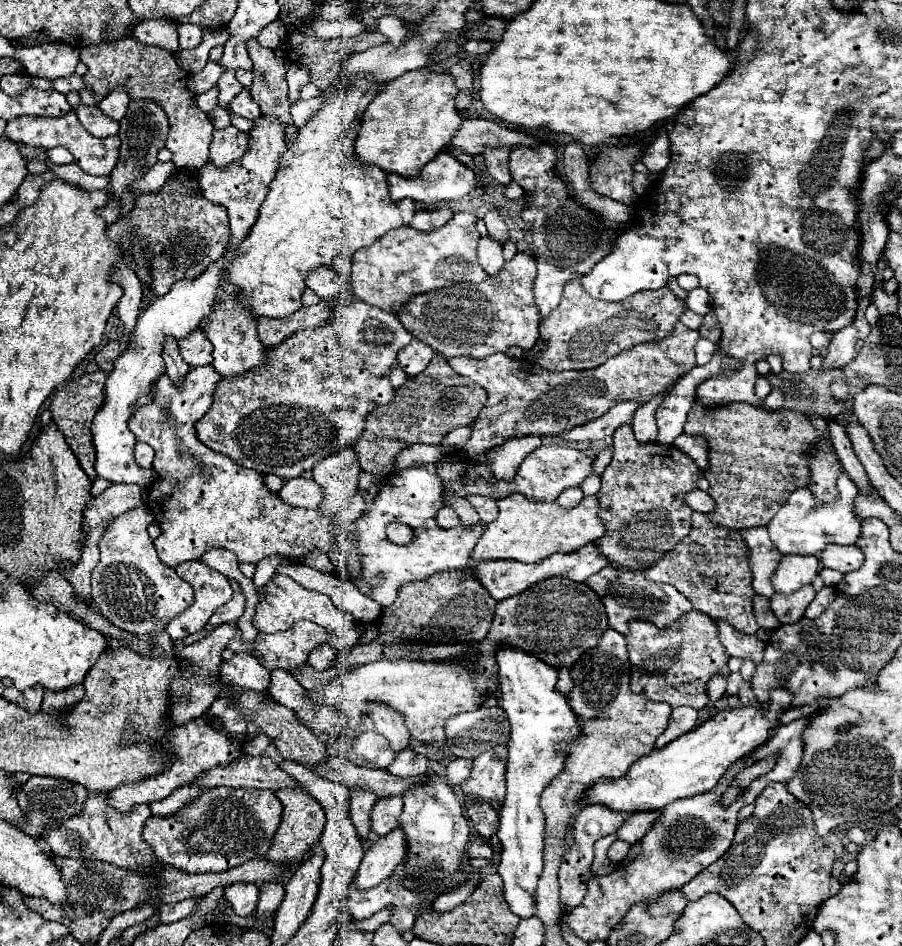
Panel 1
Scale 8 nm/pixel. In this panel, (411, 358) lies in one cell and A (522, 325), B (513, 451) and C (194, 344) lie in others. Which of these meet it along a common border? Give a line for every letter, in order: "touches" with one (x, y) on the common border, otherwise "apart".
A: touches (426, 344)
B: apart
C: apart

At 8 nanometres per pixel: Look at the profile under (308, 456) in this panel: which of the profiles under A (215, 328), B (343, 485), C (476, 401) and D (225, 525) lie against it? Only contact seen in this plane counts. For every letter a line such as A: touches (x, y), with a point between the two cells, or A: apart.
A: touches (250, 370)
B: touches (332, 455)
C: touches (369, 414)
D: touches (213, 449)

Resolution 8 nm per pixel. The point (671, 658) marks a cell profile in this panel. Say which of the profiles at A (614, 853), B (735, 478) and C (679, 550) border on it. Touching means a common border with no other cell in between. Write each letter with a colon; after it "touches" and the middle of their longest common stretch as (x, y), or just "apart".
A: apart
B: apart
C: touches (703, 613)

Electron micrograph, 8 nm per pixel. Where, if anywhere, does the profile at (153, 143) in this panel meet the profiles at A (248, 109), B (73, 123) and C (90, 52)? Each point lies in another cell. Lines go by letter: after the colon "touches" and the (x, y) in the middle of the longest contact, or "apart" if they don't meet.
A: apart
B: touches (118, 154)
C: touches (162, 108)

